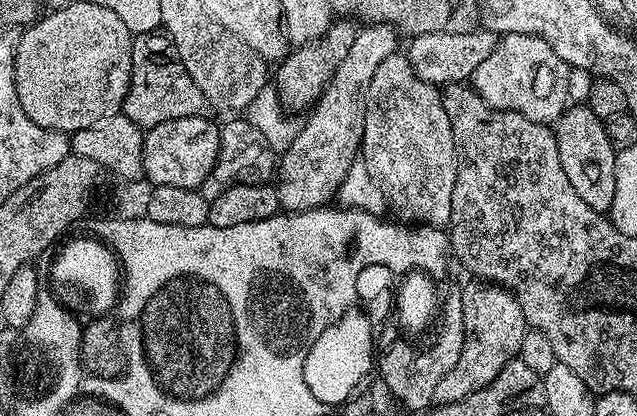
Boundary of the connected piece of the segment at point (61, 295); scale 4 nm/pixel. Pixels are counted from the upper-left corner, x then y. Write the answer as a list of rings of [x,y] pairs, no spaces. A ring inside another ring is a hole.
[[[82,221],[74,223],[61,233],[61,237],[57,237],[57,241],[53,241],[51,247],[46,247],[37,261],[37,269],[41,274],[40,286],[48,290],[47,297],[52,299],[56,306],[69,312],[77,323],[86,325],[111,319],[121,325],[125,321],[126,260],[123,260],[123,253],[119,251],[119,247],[100,231],[91,230]]]

